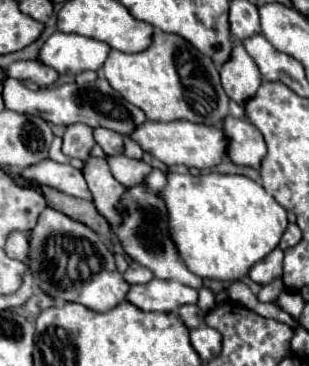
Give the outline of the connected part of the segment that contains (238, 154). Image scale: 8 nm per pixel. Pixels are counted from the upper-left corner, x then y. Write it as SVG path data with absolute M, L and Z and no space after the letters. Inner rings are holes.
M226 117L224 131L226 137L230 139L228 159L234 161L236 165L260 169L262 159L266 155L266 143L260 131L248 119L234 119L234 117Z

